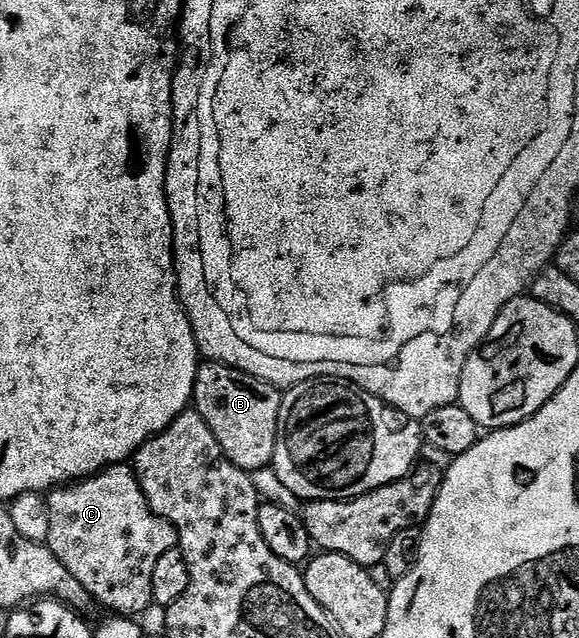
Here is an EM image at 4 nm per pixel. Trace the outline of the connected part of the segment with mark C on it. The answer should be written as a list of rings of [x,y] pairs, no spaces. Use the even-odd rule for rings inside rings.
[[[114,465],[104,471],[60,489],[48,492],[47,502],[50,515],[50,535],[47,546],[55,557],[83,585],[83,589],[94,604],[102,603],[107,610],[121,617],[141,617],[148,607],[154,606],[151,593],[151,577],[155,564],[163,553],[178,546],[177,531],[173,524],[159,517],[151,509],[136,474],[129,465]]]

